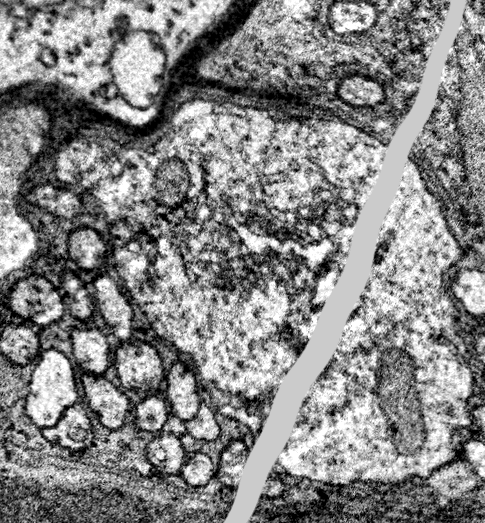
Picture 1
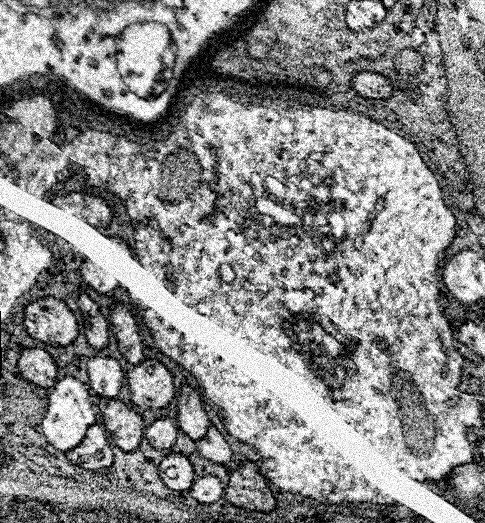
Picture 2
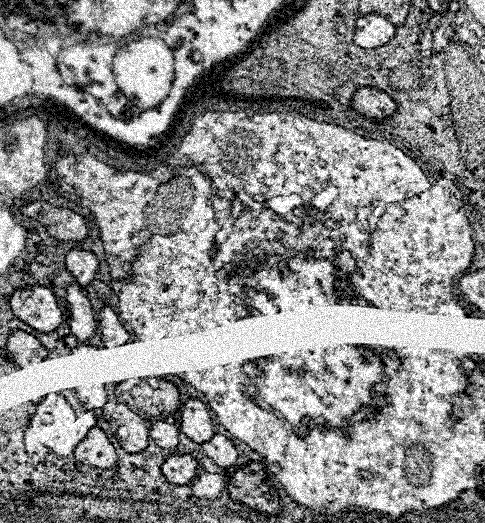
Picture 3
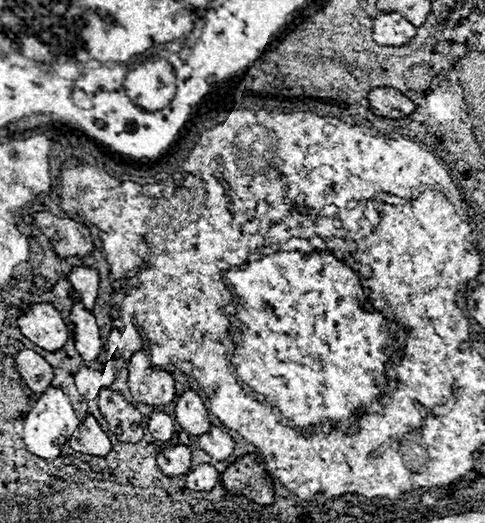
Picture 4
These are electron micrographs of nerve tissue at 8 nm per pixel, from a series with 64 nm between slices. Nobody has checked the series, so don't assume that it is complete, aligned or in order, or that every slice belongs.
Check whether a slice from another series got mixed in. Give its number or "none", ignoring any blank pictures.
none

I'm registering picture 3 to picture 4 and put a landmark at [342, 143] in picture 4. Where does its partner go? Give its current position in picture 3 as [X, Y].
[328, 141]

